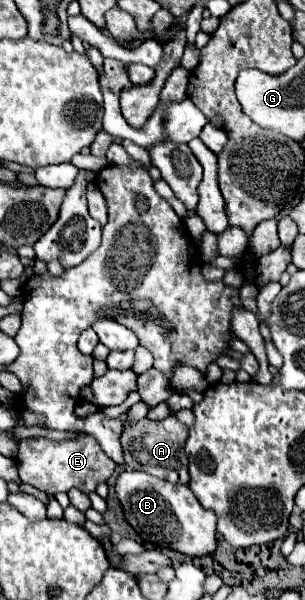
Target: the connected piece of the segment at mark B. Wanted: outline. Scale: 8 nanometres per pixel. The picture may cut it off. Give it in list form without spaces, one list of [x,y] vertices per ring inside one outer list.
[[[122,471],[116,483],[116,495],[124,507],[126,521],[134,531],[156,547],[180,551],[190,557],[204,557],[216,551],[216,515],[206,511],[188,485],[174,485],[142,471]]]

